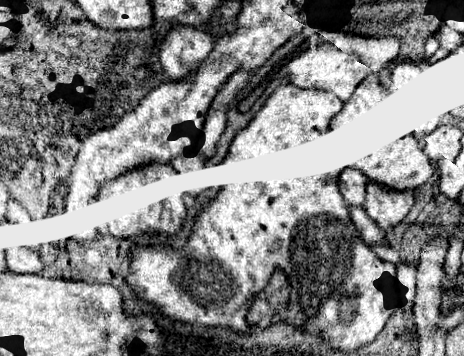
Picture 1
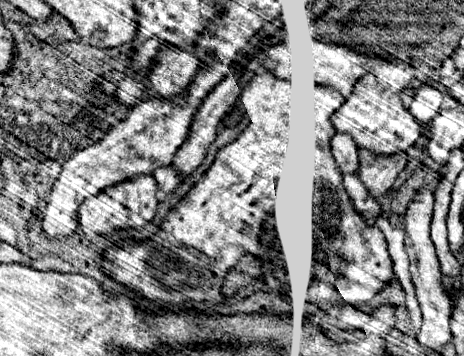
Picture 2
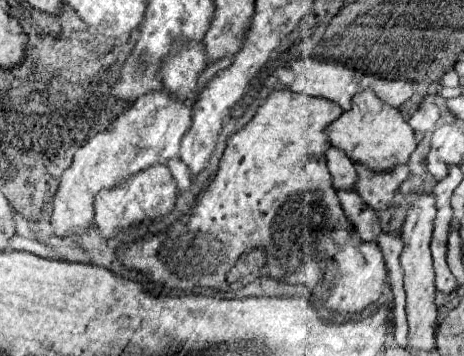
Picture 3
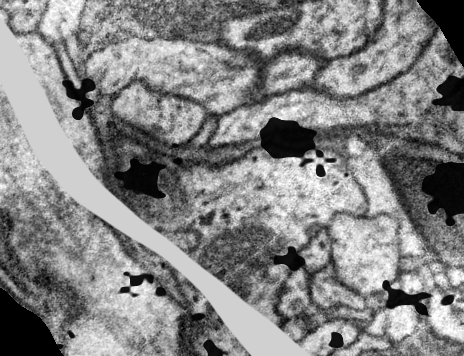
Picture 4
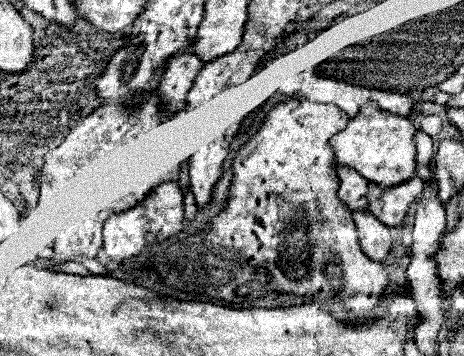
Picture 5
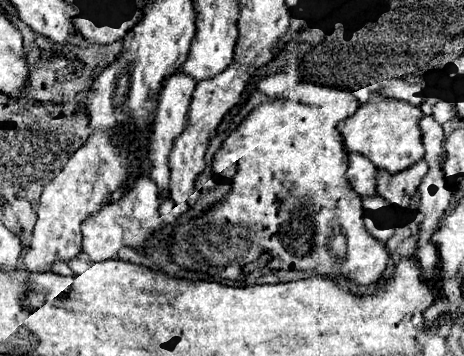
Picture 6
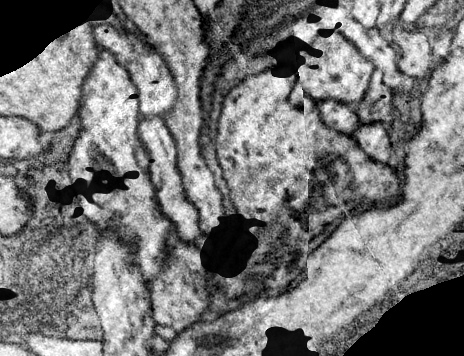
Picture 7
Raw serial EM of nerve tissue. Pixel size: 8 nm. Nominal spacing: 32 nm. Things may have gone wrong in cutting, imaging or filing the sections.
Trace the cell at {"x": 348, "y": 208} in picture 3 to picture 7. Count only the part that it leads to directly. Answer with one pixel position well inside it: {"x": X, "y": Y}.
{"x": 373, "y": 139}

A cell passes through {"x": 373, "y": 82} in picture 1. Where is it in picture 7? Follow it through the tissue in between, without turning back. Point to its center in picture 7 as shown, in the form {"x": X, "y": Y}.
{"x": 331, "y": 67}

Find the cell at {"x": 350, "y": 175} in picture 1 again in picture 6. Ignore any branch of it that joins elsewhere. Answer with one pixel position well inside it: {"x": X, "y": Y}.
{"x": 362, "y": 175}

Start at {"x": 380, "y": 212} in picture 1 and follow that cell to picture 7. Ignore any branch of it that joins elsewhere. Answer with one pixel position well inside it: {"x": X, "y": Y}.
{"x": 376, "y": 106}

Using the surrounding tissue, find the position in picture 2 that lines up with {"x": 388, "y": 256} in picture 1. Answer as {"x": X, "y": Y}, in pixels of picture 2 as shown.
{"x": 377, "y": 222}

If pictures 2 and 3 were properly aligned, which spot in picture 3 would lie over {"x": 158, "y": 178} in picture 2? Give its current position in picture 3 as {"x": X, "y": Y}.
{"x": 171, "y": 167}

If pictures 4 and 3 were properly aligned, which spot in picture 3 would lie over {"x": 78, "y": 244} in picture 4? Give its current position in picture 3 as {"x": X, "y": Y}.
{"x": 187, "y": 327}

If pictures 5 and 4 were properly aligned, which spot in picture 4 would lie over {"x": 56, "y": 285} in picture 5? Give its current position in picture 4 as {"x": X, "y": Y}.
{"x": 55, "y": 85}

